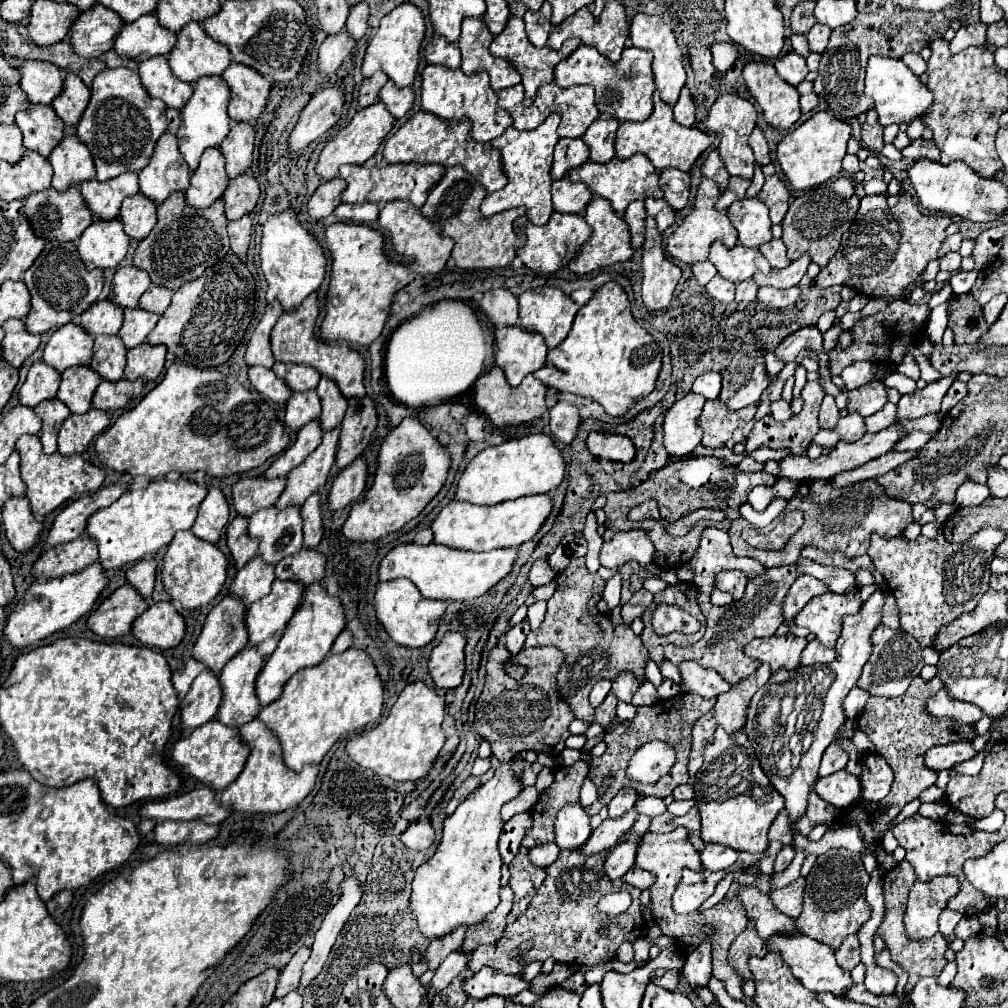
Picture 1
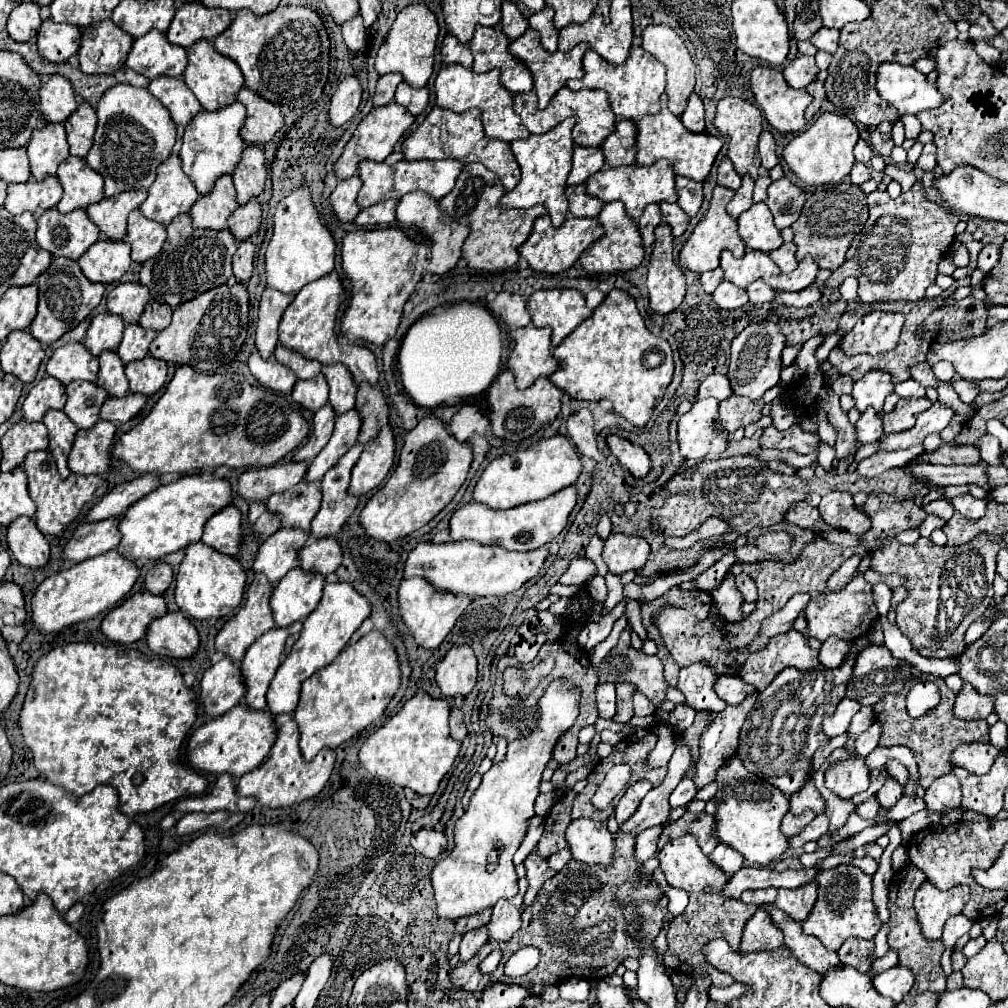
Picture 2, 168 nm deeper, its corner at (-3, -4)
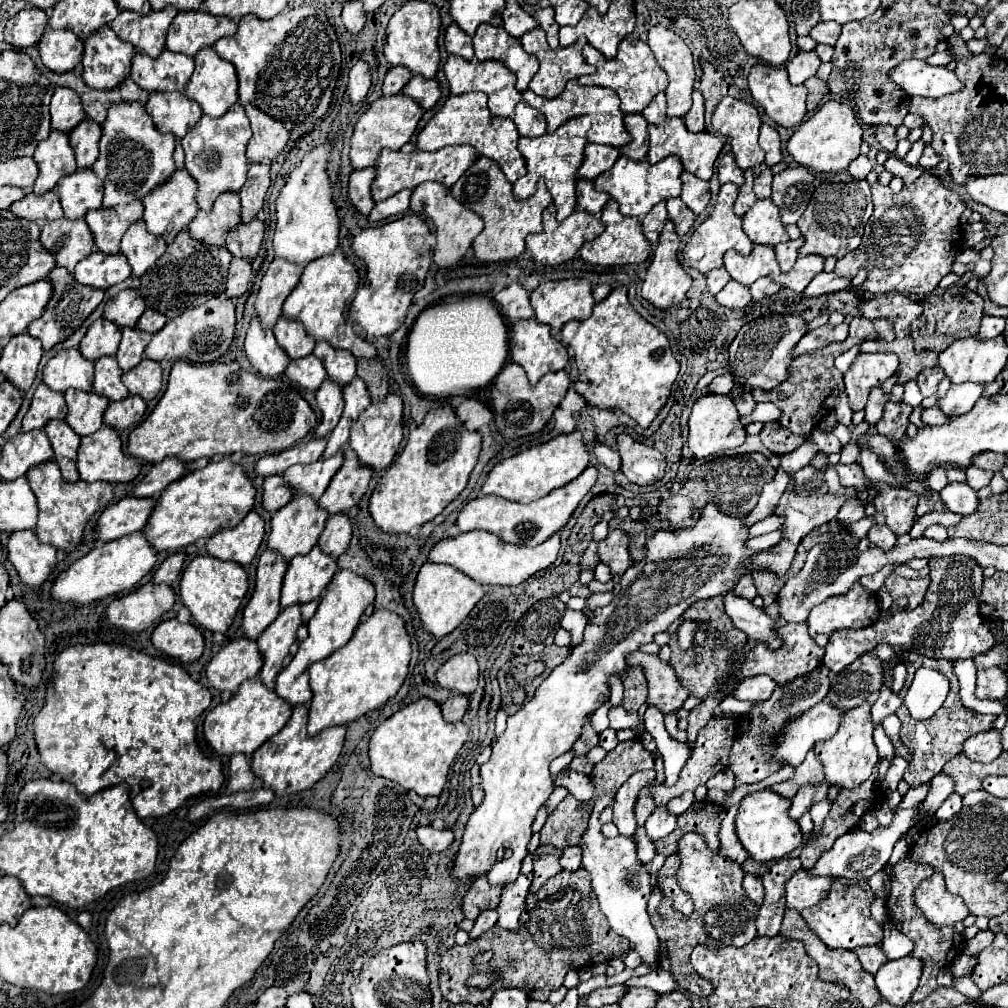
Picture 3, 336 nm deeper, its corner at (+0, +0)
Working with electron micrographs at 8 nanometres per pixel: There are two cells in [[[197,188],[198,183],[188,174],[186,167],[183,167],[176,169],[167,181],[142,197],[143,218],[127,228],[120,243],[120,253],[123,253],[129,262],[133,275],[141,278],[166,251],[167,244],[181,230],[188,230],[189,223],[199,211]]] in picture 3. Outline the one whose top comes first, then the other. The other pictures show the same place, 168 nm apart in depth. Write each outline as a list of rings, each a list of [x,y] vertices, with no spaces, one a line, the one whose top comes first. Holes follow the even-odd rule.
[[[186,167],[176,169],[162,185],[157,185],[151,192],[142,197],[143,218],[147,230],[165,238],[165,242],[175,238],[181,230],[188,230],[189,223],[199,211],[196,200],[198,183],[188,174]]]
[[[144,221],[127,228],[120,243],[120,253],[129,262],[132,274],[141,278],[166,251],[165,238],[147,230]]]

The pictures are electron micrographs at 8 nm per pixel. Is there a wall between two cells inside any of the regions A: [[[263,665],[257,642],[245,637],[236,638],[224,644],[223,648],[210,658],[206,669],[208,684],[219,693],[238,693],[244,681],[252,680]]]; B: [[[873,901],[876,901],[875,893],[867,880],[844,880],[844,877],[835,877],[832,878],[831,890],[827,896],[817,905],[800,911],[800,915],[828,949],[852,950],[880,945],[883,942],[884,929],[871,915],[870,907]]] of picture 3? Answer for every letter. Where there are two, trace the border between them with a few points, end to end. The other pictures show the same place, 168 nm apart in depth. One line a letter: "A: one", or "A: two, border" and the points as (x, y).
A: one
B: one

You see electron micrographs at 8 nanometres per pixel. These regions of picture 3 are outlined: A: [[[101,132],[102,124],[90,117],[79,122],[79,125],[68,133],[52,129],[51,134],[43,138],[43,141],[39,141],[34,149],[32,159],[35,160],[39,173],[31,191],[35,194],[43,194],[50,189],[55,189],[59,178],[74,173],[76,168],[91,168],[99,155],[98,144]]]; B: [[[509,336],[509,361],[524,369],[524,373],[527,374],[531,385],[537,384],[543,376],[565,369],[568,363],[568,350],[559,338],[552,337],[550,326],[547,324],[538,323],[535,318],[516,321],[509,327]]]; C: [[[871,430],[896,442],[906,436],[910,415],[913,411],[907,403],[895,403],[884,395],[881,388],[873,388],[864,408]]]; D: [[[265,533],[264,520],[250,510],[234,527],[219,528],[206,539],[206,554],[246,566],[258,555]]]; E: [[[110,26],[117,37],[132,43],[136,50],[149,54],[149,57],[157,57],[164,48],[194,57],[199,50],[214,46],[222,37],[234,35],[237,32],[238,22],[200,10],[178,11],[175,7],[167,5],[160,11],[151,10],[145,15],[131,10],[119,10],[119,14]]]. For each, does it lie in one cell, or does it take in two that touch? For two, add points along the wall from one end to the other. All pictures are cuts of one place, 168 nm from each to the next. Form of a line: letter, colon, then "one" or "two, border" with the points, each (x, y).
A: two, border (68, 133), (68, 142), (77, 167)
B: one
C: two, border (890, 400), (884, 405), (882, 415), (873, 429)
D: one
E: two, border (178, 11), (167, 29), (165, 47)

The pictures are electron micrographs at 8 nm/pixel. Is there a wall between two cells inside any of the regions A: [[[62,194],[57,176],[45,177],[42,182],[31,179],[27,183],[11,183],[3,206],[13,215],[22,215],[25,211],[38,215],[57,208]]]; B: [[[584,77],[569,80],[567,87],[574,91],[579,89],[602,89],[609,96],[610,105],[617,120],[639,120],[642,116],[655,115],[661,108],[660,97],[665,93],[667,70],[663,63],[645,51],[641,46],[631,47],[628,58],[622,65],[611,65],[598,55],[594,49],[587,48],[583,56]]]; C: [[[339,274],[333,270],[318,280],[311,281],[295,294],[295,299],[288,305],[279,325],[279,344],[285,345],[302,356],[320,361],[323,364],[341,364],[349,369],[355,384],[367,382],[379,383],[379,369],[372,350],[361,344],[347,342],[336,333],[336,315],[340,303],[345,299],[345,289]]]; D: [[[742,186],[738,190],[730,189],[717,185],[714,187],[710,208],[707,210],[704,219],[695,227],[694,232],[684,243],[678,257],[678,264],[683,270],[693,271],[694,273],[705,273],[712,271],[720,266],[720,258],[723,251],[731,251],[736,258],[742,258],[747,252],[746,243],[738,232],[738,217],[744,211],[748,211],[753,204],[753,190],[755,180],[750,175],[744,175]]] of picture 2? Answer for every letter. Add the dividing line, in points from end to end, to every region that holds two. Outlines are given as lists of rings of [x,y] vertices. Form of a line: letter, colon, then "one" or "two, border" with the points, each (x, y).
A: one
B: one
C: one
D: two, border (735, 190), (733, 196), (727, 202), (726, 211), (736, 220)

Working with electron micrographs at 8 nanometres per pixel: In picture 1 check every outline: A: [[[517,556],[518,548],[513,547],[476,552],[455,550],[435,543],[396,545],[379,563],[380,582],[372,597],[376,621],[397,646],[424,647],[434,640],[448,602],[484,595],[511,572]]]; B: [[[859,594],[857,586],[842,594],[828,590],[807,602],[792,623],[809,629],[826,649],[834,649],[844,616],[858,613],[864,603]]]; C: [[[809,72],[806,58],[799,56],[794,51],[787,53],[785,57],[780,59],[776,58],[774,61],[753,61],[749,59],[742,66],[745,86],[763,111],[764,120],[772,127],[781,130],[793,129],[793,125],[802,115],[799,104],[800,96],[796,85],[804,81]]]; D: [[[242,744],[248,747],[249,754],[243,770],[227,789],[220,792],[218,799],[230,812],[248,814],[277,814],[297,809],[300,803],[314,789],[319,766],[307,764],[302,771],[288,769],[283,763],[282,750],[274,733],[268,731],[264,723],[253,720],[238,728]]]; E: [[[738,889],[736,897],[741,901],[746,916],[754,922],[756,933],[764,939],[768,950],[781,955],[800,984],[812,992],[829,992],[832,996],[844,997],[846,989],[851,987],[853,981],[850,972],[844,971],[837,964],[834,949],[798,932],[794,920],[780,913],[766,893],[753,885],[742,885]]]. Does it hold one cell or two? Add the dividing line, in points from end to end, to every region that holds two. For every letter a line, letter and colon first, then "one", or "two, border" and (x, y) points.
A: two, border (380, 582), (403, 577), (409, 580), (426, 598), (441, 599), (446, 603)
B: one
C: two, border (773, 61), (776, 72), (795, 87)
D: one
E: two, border (797, 932), (778, 933), (764, 940)

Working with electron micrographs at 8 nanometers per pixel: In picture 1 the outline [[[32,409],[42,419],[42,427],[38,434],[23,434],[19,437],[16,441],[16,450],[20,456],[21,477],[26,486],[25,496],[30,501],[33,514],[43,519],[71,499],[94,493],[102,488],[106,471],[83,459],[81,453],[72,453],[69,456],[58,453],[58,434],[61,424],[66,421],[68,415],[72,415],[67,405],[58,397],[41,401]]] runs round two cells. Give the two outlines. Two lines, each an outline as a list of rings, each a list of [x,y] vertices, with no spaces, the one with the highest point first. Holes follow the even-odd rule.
[[[56,396],[51,400],[41,401],[32,409],[42,419],[38,437],[41,438],[43,452],[46,455],[55,454],[55,451],[58,451],[59,430],[67,416],[72,415],[70,409]]]
[[[23,434],[16,441],[16,450],[20,456],[21,477],[26,486],[25,496],[30,501],[31,511],[39,519],[43,519],[71,499],[98,491],[105,481],[106,471],[83,459],[84,456],[81,453],[65,456],[55,451],[55,454],[46,455],[38,434]]]

